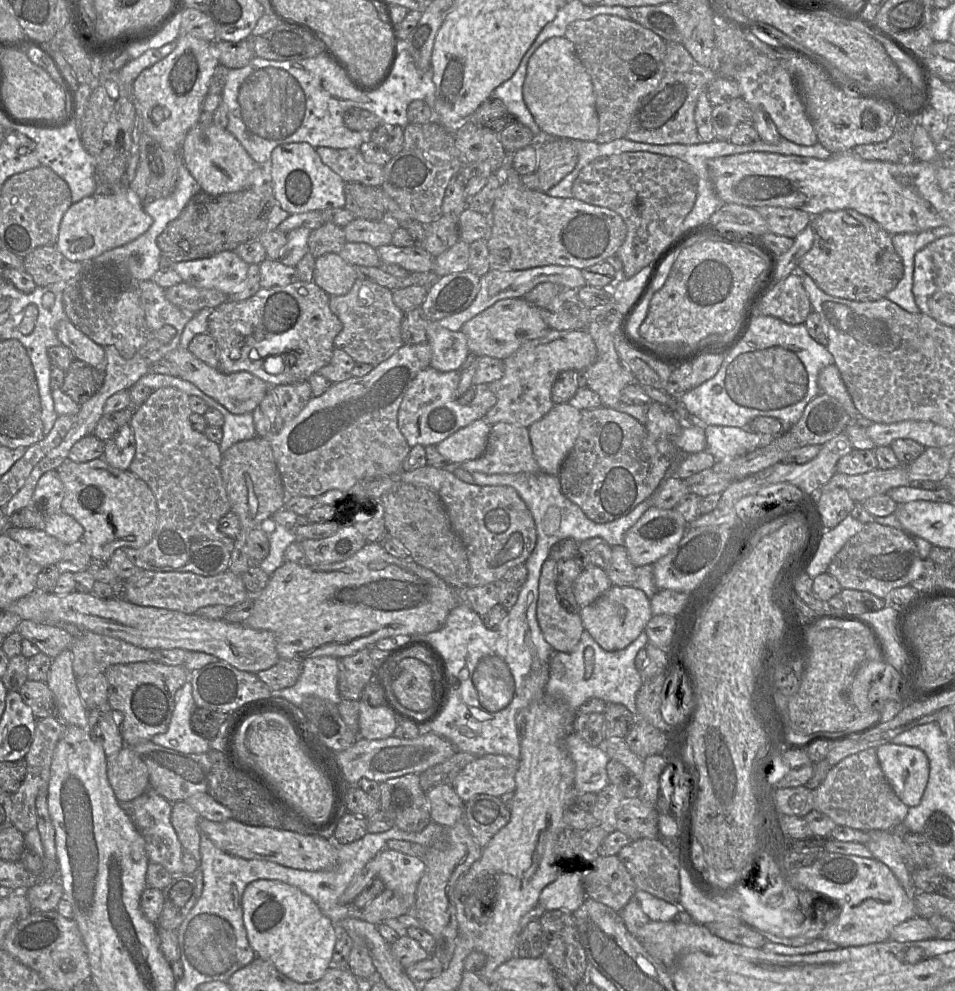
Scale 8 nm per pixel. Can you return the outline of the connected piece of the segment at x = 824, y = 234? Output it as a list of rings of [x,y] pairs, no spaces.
[[[855,209],[824,211],[812,216],[810,225],[814,231],[812,248],[798,262],[798,268],[809,275],[825,293],[854,301],[875,301],[896,287],[904,274],[901,257],[895,250],[892,237],[878,222]]]

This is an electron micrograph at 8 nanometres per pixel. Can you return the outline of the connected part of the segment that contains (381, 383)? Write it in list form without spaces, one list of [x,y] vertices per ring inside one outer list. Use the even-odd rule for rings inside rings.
[[[429,342],[403,344],[390,358],[362,377],[351,377],[331,386],[320,396],[312,397],[301,412],[284,423],[276,434],[265,435],[287,496],[316,497],[328,490],[349,490],[362,479],[397,476],[411,447],[398,427],[398,410],[417,374],[430,366],[432,348]]]

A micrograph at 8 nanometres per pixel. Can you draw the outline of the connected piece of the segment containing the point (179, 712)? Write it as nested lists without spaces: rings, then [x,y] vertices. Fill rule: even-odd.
[[[187,681],[175,695],[175,708],[164,734],[152,738],[154,744],[184,754],[202,754],[210,751],[210,741],[196,734],[191,727],[191,716],[196,708],[192,685]]]

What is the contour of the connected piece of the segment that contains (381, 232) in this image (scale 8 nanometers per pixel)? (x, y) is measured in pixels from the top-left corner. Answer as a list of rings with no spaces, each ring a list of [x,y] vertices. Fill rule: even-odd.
[[[355,218],[344,227],[344,232],[347,242],[367,243],[378,248],[392,242],[394,229],[399,226],[399,223],[390,223],[387,220]]]

